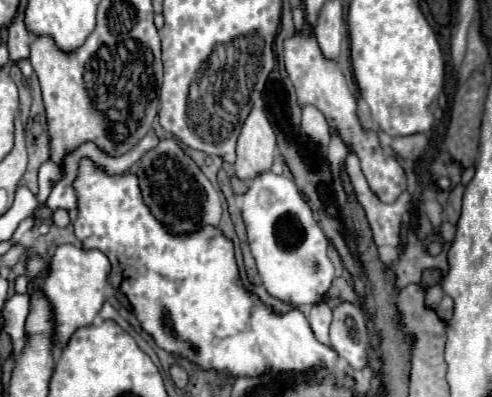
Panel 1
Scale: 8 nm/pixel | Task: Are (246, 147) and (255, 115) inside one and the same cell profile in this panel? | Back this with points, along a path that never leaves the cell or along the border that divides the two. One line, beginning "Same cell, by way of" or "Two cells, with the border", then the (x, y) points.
Same cell, by way of (255, 131)

